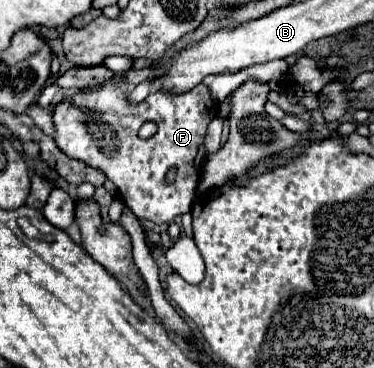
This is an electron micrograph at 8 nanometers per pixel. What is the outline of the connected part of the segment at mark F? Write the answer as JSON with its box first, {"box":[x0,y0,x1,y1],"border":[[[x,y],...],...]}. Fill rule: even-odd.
{"box":[53,77,217,225],"border":[[[115,77],[95,87],[93,93],[75,95],[75,103],[59,103],[53,113],[55,141],[65,155],[101,169],[117,185],[121,200],[135,217],[157,225],[171,223],[175,217],[189,213],[193,205],[201,175],[203,137],[207,125],[217,115],[217,103],[209,97],[203,83],[183,95],[169,95],[165,91],[151,93],[139,105],[129,105],[121,87],[121,77]],[[149,119],[157,123],[159,131],[155,137],[143,141],[137,131]],[[171,167],[177,169],[177,175],[173,183],[167,183]]]}

